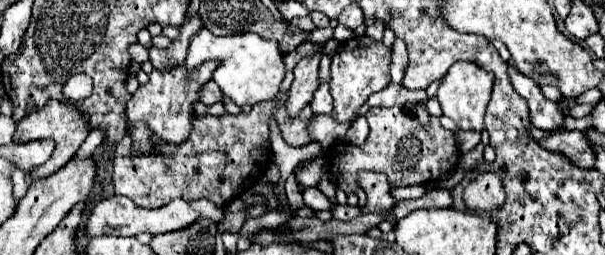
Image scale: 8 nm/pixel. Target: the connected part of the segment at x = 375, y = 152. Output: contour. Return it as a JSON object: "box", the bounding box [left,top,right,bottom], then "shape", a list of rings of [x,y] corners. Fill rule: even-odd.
{"box":[330,107,460,207],"shape":[[[370,107],[368,125],[370,135],[364,145],[342,145],[330,157],[330,169],[338,179],[338,187],[344,193],[358,191],[358,207],[366,205],[366,195],[358,187],[356,177],[360,169],[370,169],[388,175],[390,187],[408,187],[408,185],[424,185],[440,179],[444,173],[456,169],[460,153],[454,141],[454,133],[444,129],[436,117],[430,117],[428,125],[422,125],[416,115],[406,111],[404,107]]]}

